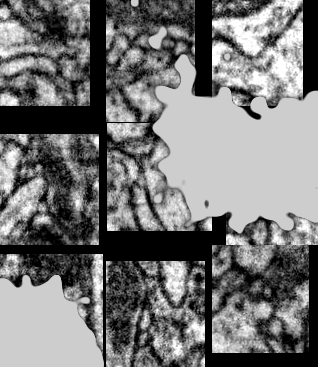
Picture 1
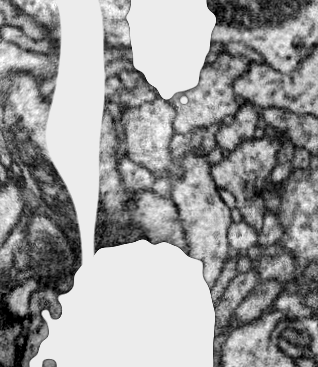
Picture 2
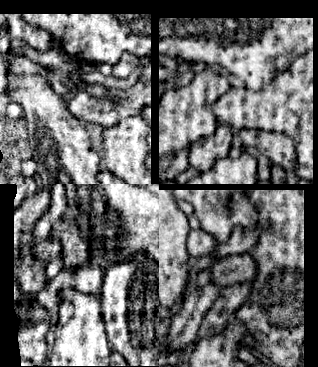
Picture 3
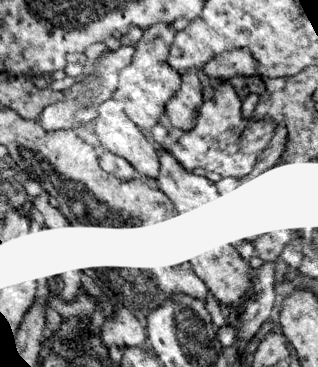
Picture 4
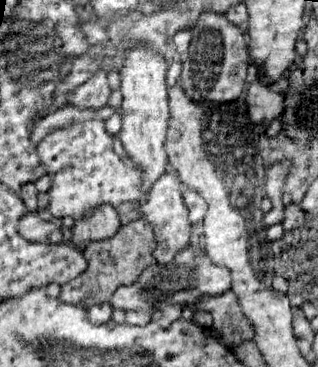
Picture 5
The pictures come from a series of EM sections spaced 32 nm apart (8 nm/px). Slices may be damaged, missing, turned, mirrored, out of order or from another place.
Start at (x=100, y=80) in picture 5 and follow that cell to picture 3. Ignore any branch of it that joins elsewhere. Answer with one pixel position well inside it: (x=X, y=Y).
(x=238, y=269)

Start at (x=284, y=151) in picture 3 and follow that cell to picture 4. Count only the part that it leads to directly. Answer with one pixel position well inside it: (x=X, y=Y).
(x=240, y=62)

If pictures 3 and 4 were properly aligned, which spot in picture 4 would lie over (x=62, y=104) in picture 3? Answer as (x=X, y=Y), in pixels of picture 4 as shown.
(x=35, y=125)

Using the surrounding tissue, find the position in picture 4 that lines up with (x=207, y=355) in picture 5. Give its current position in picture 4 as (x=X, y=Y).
(x=18, y=53)

